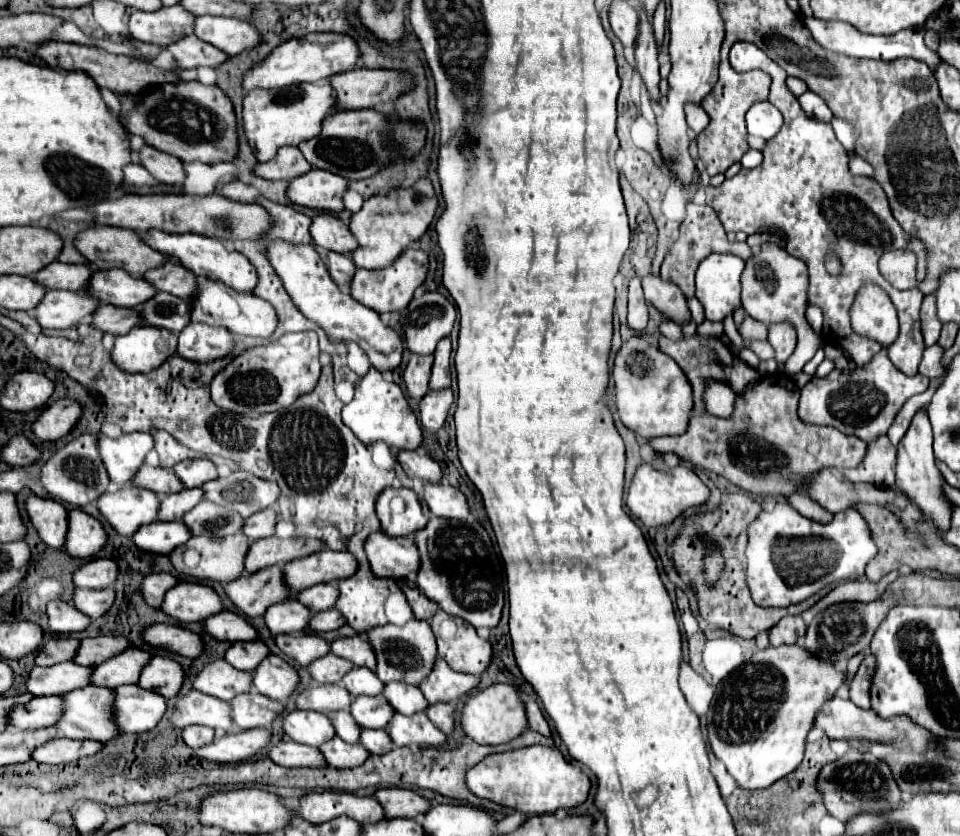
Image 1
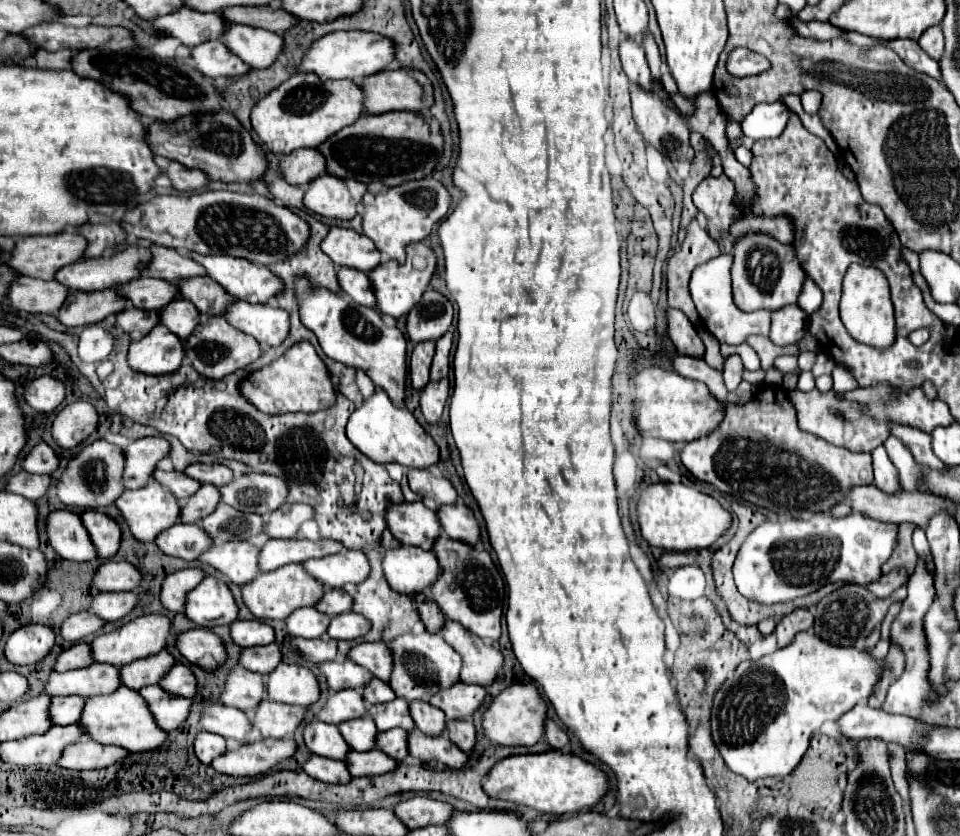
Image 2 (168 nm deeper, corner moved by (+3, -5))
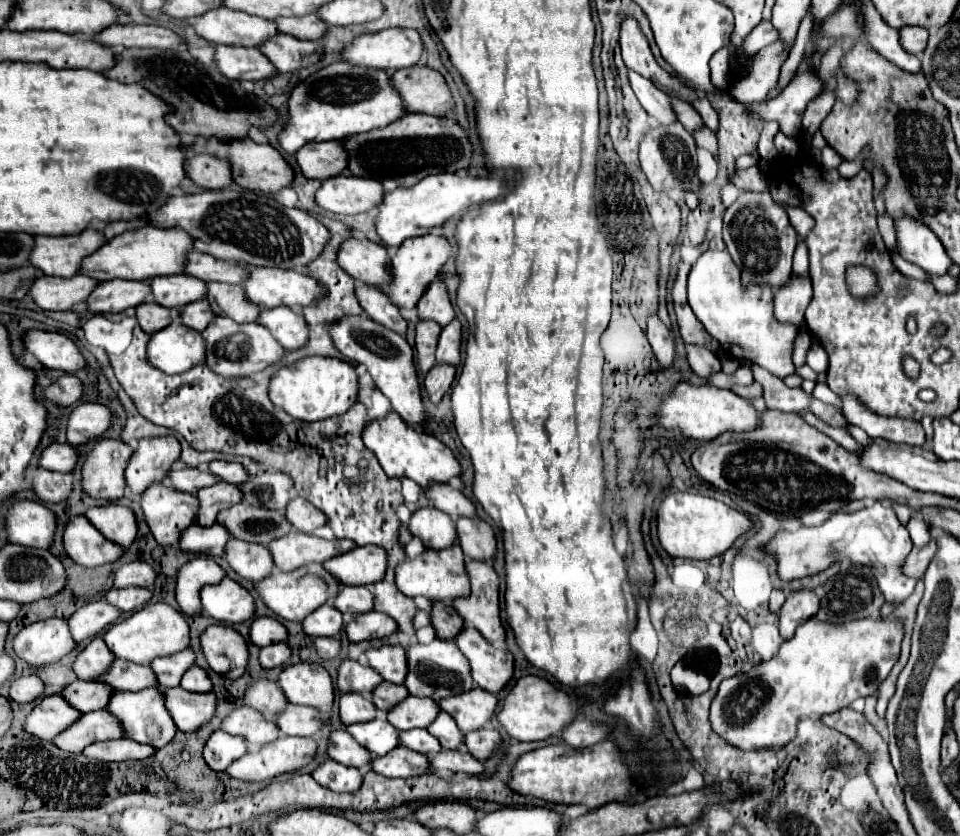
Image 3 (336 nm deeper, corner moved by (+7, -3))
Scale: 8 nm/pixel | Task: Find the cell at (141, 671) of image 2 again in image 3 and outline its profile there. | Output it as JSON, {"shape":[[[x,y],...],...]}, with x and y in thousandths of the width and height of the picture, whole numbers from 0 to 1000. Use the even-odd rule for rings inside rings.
{"shape":[[[198,776],[185,779],[181,783],[173,783],[173,786],[163,786],[156,793],[156,800],[160,803],[163,812],[167,819],[171,822],[183,822],[190,812],[190,805],[202,793],[202,781]]]}

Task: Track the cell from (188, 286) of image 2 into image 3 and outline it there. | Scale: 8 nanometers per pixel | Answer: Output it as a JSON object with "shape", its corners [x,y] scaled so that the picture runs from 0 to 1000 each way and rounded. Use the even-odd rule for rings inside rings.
{"shape":[[[215,339],[215,358],[229,379],[240,379],[248,386],[260,386],[269,382],[269,365],[260,365],[252,353],[250,341],[240,339]]]}

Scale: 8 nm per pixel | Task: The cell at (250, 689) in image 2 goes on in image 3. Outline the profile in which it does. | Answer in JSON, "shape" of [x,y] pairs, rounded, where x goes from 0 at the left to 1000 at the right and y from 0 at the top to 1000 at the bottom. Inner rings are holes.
{"shape":[[[281,812],[260,815],[252,834],[252,841],[271,850],[279,860],[285,860],[288,853],[292,853],[300,843],[294,824],[290,824],[290,819]]]}

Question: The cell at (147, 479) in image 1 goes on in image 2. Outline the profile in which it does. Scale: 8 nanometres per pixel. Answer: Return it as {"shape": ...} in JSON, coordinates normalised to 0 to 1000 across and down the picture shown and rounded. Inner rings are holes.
{"shape":[[[163,561],[160,563],[160,573],[165,573],[173,585],[177,585],[188,599],[196,597],[198,592],[202,592],[210,583],[210,578],[204,578],[204,573],[198,573],[192,566],[188,566],[188,563],[173,566],[173,563]]]}

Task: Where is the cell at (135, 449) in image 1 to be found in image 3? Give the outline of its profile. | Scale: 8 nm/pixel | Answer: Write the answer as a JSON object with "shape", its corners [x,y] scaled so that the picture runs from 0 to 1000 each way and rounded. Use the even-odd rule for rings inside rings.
{"shape":[[[183,523],[146,525],[133,559],[131,578],[140,592],[146,592],[154,580],[171,575],[177,556],[188,547],[188,530]]]}

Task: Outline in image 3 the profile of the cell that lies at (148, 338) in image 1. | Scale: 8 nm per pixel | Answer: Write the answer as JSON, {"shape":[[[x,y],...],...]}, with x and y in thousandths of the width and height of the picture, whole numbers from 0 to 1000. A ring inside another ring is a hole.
{"shape":[[[179,386],[163,396],[152,413],[154,434],[175,449],[192,446],[194,441],[213,434],[210,422],[210,401],[188,386]]]}

